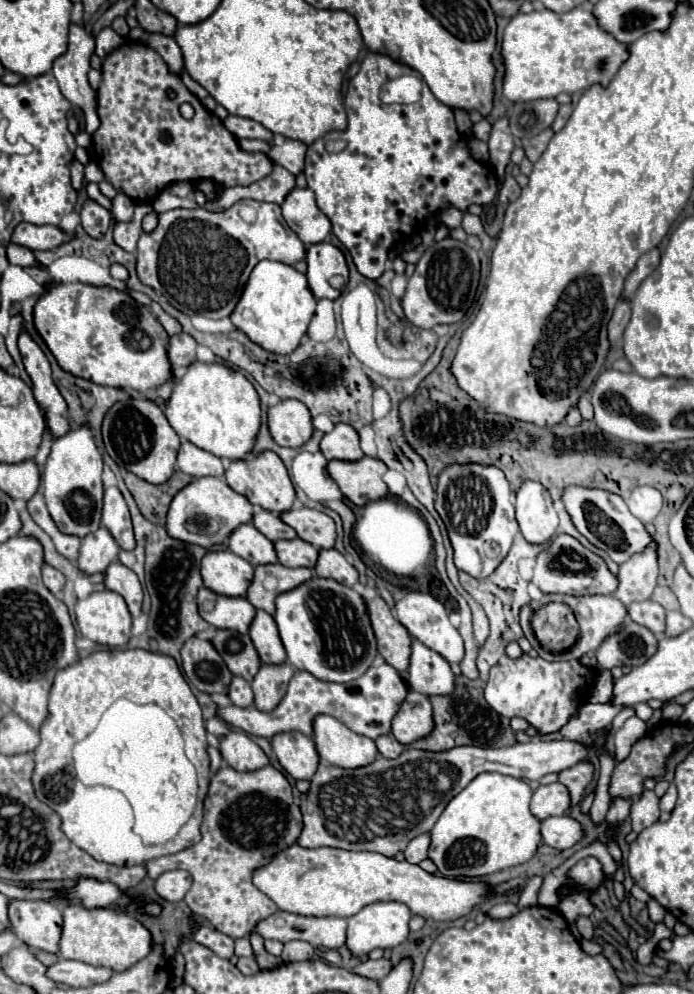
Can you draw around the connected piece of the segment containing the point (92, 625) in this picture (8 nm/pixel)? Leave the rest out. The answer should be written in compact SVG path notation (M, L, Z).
M103 590L103 592L93 592L89 598L77 602L75 606L75 620L77 620L77 628L79 632L103 646L109 648L119 648L125 646L131 638L131 614L127 610L125 600L111 590Z

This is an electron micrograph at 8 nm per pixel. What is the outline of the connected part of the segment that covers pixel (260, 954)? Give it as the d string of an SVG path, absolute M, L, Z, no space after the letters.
M253 934L251 938L251 946L253 946L253 952L255 952L255 960L259 964L261 970L273 970L273 968L279 968L281 966L281 958L279 956L271 956L265 946L263 946L263 938Z

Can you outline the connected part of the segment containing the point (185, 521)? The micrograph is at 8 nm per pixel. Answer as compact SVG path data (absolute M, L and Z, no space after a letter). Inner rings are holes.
M217 476L195 478L191 484L179 490L177 496L173 498L167 514L167 532L169 536L183 540L187 544L209 548L213 544L225 542L227 536L239 524L249 522L251 516L253 516L253 506L249 504L249 500L237 494L235 490L231 490L223 478L217 478Z

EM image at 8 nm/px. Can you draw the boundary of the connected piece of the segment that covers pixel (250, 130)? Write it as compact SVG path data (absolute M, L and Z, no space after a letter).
M229 114L223 120L223 124L235 138L259 138L259 140L267 140L267 142L273 138L273 134L267 128L263 128L259 122L249 120L249 118Z

